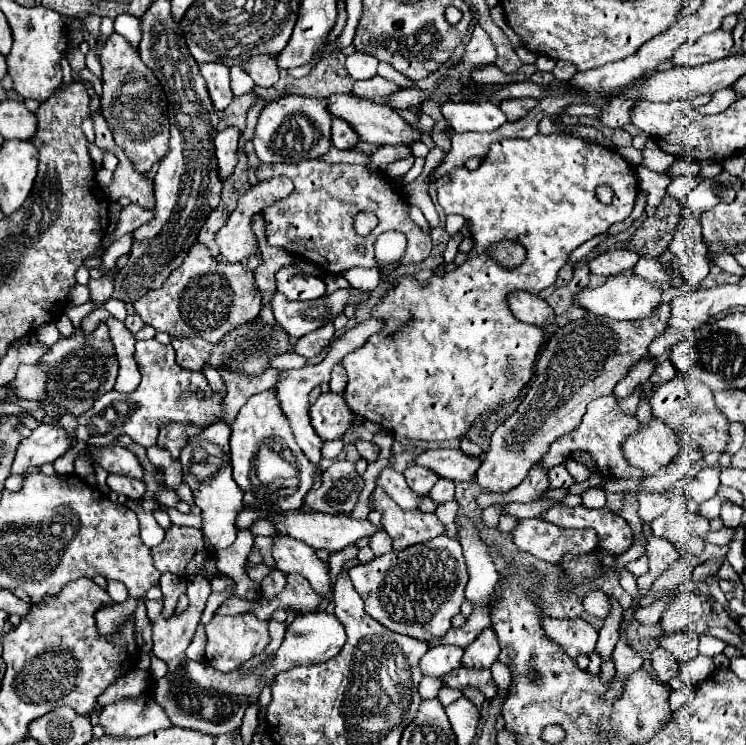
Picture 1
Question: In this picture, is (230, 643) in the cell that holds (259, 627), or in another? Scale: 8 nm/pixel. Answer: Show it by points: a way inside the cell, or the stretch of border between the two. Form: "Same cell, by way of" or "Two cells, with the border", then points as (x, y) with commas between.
Same cell, by way of (259, 636)

